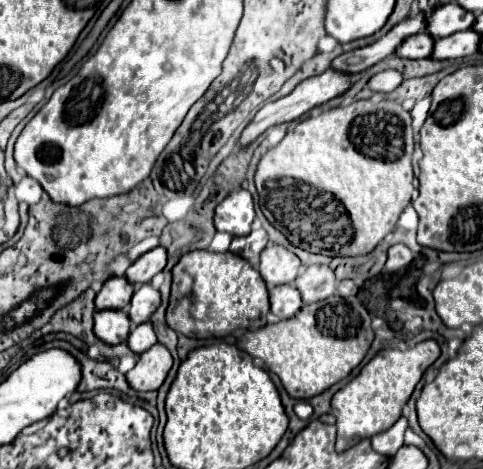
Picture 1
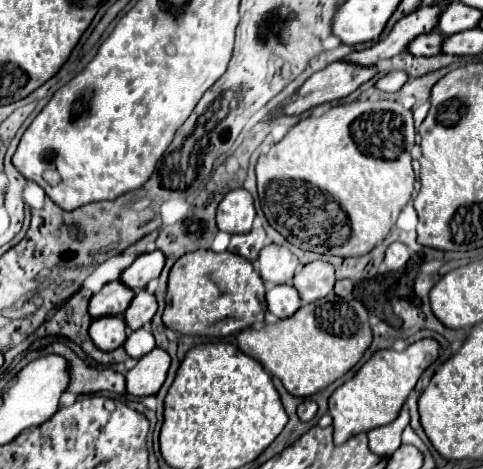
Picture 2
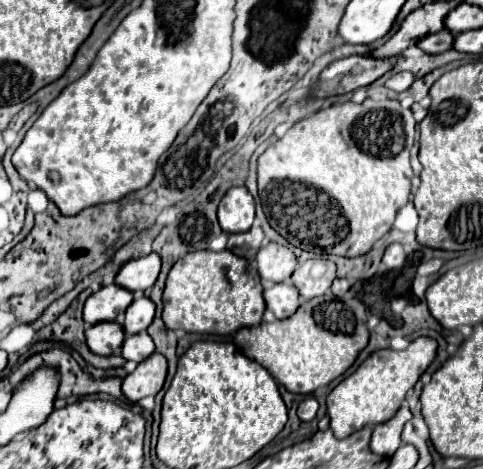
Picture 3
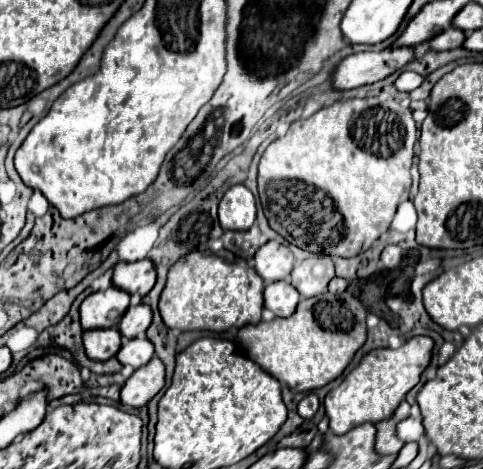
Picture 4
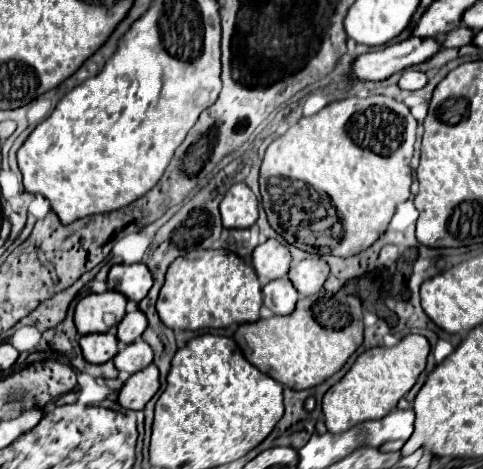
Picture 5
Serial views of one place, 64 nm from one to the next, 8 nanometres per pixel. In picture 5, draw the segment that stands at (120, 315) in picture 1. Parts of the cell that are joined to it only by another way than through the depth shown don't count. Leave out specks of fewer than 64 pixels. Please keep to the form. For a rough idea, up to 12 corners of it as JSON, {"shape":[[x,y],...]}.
{"shape":[[112,332],[80,338],[82,356],[104,364],[118,354]]}

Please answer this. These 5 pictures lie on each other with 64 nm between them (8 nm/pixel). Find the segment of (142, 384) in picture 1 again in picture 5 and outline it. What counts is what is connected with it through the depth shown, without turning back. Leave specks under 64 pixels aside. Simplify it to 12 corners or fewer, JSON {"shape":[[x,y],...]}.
{"shape":[[154,364],[132,374],[118,394],[126,410],[142,410],[160,388]]}

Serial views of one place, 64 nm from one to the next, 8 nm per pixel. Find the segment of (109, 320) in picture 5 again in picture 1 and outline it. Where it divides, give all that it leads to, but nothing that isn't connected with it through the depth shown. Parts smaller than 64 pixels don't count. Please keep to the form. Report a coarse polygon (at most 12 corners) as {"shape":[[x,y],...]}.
{"shape":[[126,278],[106,280],[96,310],[128,310],[134,286]]}

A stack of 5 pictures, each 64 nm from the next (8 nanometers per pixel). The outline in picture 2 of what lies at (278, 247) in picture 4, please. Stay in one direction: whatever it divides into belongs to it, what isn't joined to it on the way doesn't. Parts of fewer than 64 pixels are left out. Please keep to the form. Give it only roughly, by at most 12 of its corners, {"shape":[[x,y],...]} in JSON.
{"shape":[[264,246],[256,268],[266,286],[290,282],[298,258],[286,246]]}

